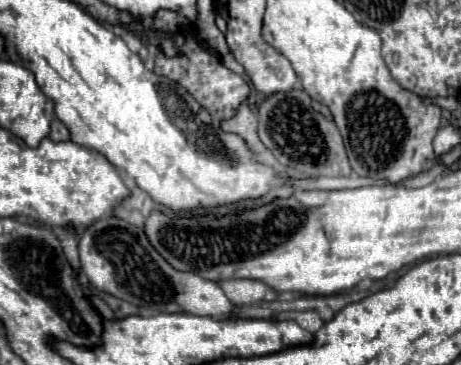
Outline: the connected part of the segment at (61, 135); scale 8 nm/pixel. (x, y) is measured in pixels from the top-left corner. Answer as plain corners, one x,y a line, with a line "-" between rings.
53,119
53,121
51,121
49,137
51,137
53,141
67,141
67,139
69,139
69,131
67,131
67,127
65,127
59,119

